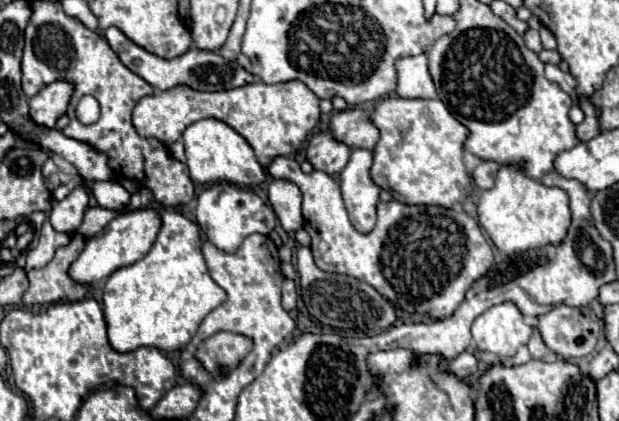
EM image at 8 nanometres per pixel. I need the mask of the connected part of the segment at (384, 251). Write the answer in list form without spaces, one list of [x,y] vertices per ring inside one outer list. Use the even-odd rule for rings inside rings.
[[[276,157],[268,165],[268,175],[272,179],[286,179],[300,187],[304,201],[302,201],[302,215],[304,215],[304,229],[308,231],[312,239],[312,255],[316,265],[326,273],[340,273],[350,275],[360,281],[366,281],[382,297],[386,297],[392,305],[400,307],[408,313],[422,313],[436,319],[448,317],[454,313],[454,309],[464,301],[464,293],[470,289],[470,285],[486,273],[486,269],[492,267],[494,255],[492,247],[488,245],[486,237],[482,235],[482,229],[478,221],[474,221],[464,211],[456,209],[442,209],[442,207],[426,207],[426,205],[404,205],[400,201],[388,201],[378,203],[378,223],[370,233],[360,233],[352,227],[348,221],[348,213],[342,201],[340,185],[322,171],[302,173],[300,165],[292,157]]]

